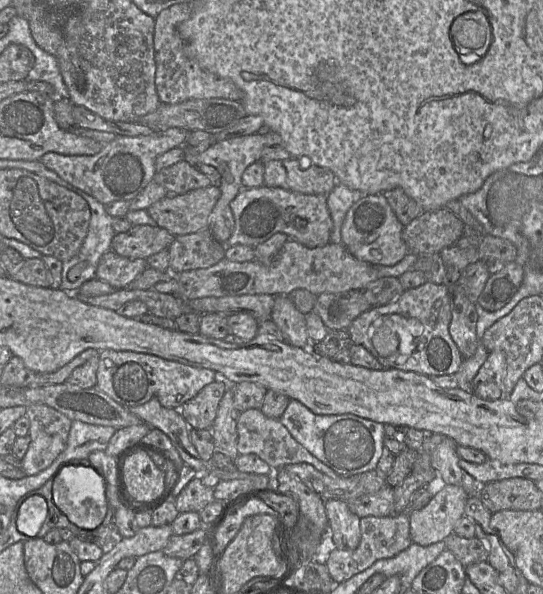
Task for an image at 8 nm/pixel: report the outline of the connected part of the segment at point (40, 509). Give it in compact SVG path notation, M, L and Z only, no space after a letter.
M30 495L17 506L16 524L20 532L31 538L37 536L48 513L48 505L44 497Z

